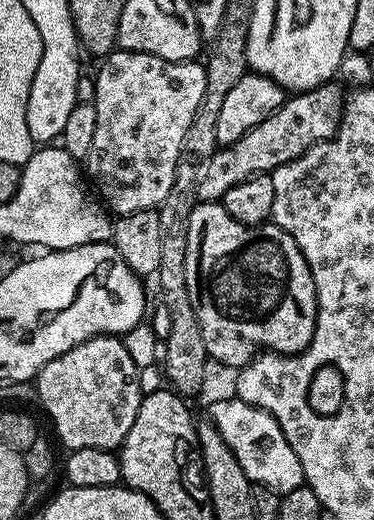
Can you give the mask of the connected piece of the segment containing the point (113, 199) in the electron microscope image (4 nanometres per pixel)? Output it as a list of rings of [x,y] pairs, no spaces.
[[[131,49],[107,53],[99,65],[102,66],[94,77],[92,102],[96,107],[96,135],[92,135],[90,154],[84,159],[85,172],[92,185],[94,180],[93,188],[111,214],[158,209],[168,191],[172,191],[184,135],[188,135],[188,127],[192,127],[192,119],[196,119],[196,111],[204,99],[206,66],[198,59],[169,61],[151,53],[133,53]]]

